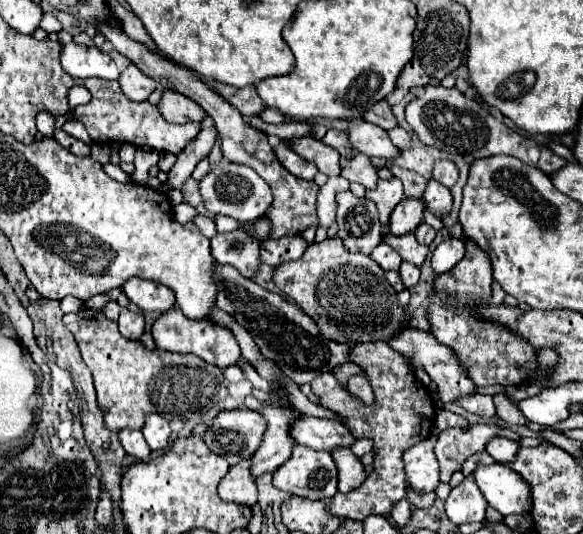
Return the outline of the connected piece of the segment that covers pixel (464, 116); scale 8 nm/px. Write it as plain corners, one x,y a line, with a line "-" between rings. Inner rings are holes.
426,86
424,94
414,98
406,106
406,122
414,128
414,132
424,144
444,150
448,154
462,154
468,160
506,154
506,156
516,156
522,162
534,164
546,174
554,174
562,166
566,166
566,160
556,156
550,148
538,146
534,140
528,140
518,132
510,130
502,120
492,116
484,104
464,96
456,88

